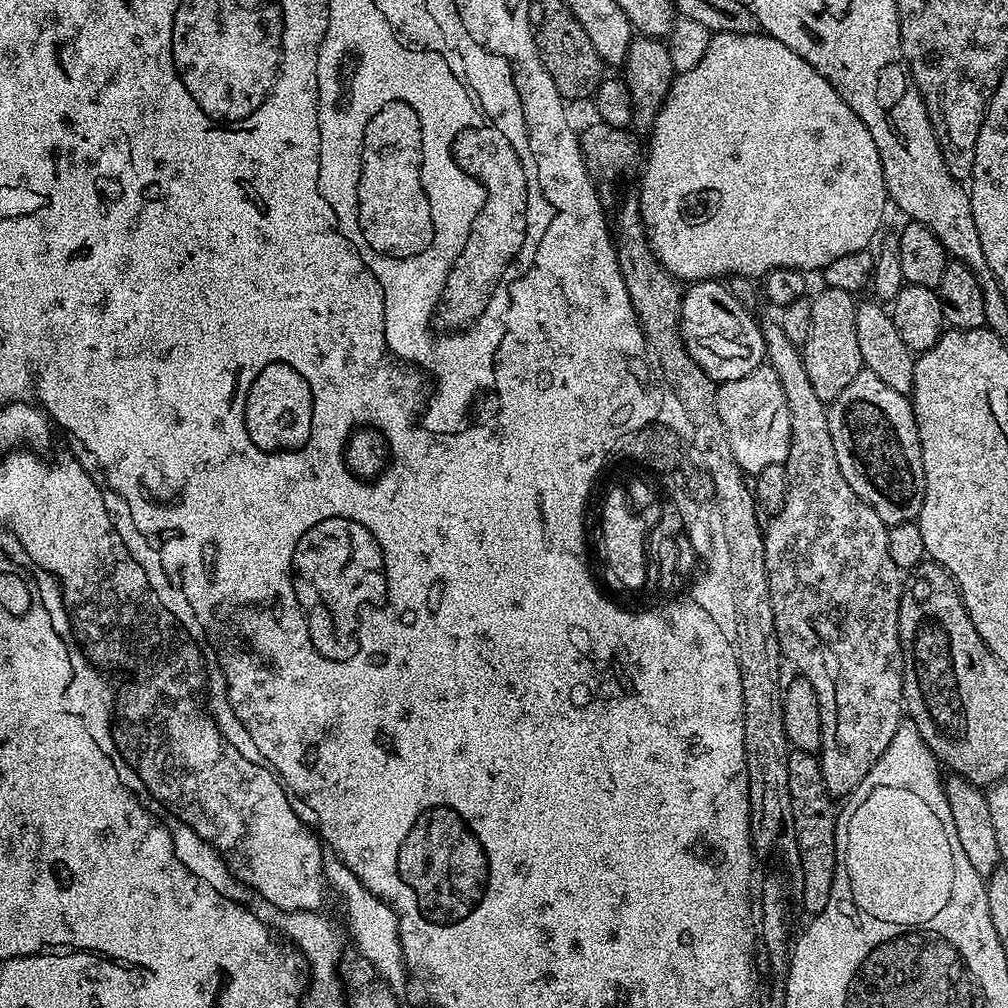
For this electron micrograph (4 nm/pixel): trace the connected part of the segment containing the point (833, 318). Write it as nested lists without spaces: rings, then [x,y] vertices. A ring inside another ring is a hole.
[[[821,287],[817,296],[811,297],[810,338],[802,346],[802,355],[806,374],[810,374],[810,386],[814,386],[814,394],[825,402],[831,402],[835,396],[842,394],[850,382],[864,368],[862,354],[858,350],[858,330],[854,326],[857,297],[846,290],[834,290]]]

